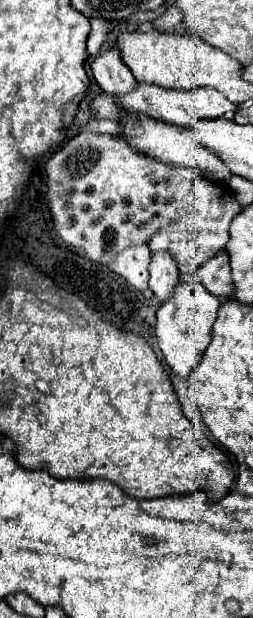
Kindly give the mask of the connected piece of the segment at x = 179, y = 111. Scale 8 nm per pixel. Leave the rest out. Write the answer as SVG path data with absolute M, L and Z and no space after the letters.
M136 82L136 88L132 92L126 92L126 96L114 96L114 100L118 106L126 110L142 112L150 118L158 118L178 126L192 126L196 118L220 118L228 110L236 110L236 104L232 104L226 96L222 96L222 92L214 88L202 88L202 86L194 90L168 90L168 88L152 86L146 82Z

